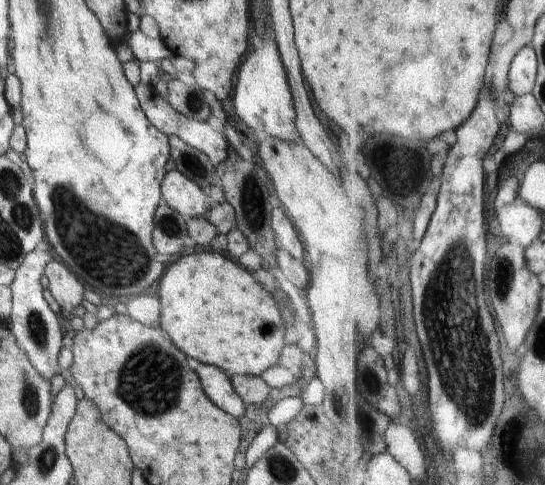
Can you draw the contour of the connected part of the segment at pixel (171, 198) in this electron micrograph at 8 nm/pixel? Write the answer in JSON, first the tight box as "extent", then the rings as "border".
{"extent":[161,170,207,217],"border":[[[172,170],[165,174],[161,182],[163,202],[184,217],[205,216],[207,197],[205,191],[192,179],[187,179],[179,171]]]}

